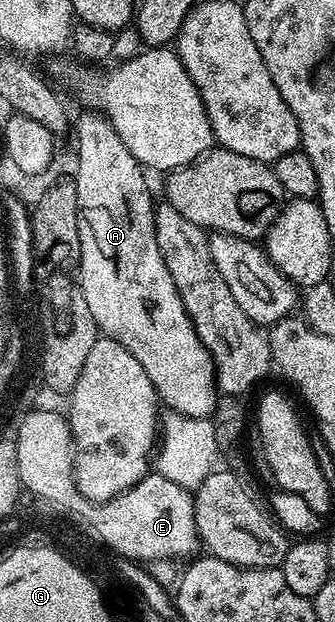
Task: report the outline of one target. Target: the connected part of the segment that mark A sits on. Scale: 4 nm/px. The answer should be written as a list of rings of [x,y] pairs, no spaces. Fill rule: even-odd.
[[[97,110],[83,113],[76,120],[78,173],[72,176],[76,186],[80,226],[80,262],[76,269],[76,275],[82,279],[80,295],[84,302],[88,302],[88,310],[99,333],[120,342],[120,346],[124,346],[124,350],[128,350],[128,354],[132,354],[140,366],[144,366],[144,374],[152,378],[152,386],[158,391],[159,401],[169,411],[201,420],[213,417],[214,408],[220,399],[214,375],[214,359],[200,342],[184,310],[184,302],[180,302],[172,274],[168,274],[168,266],[160,254],[154,229],[156,200],[150,197],[150,188],[146,185],[147,173],[128,146],[124,146],[110,120]]]

